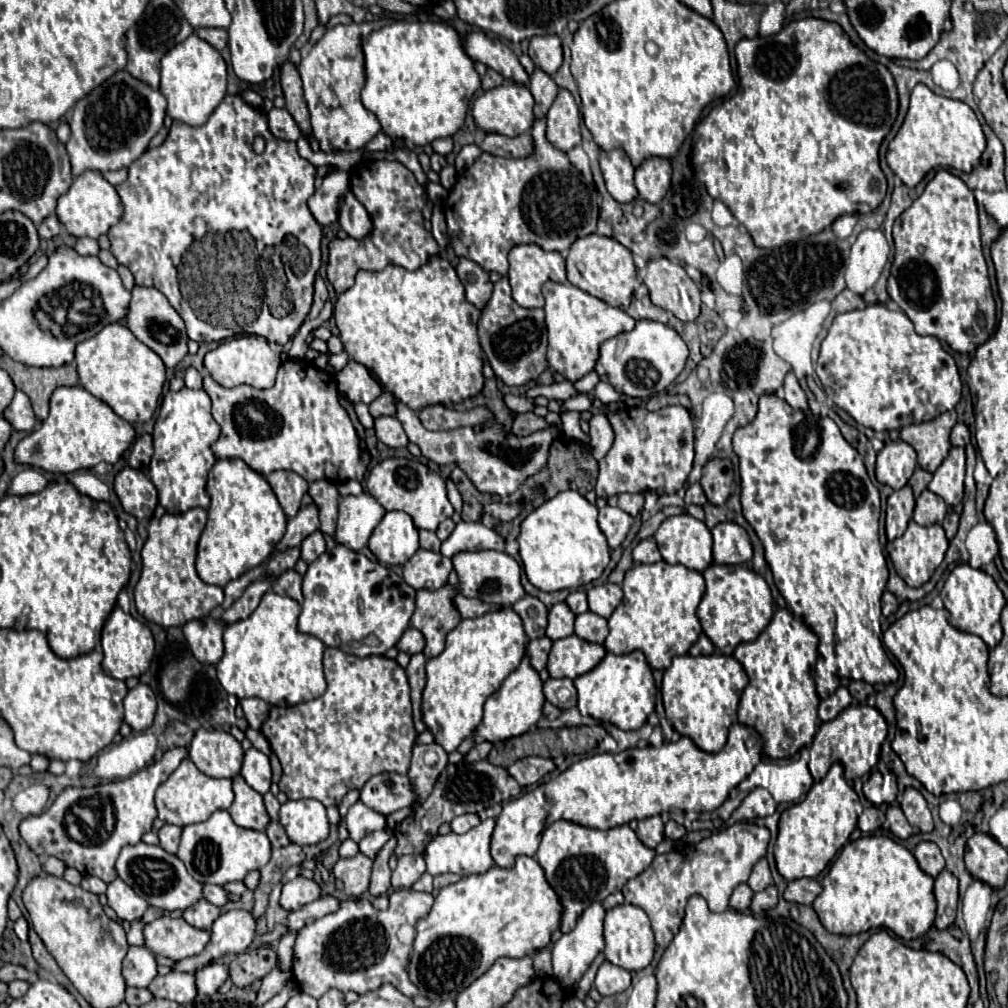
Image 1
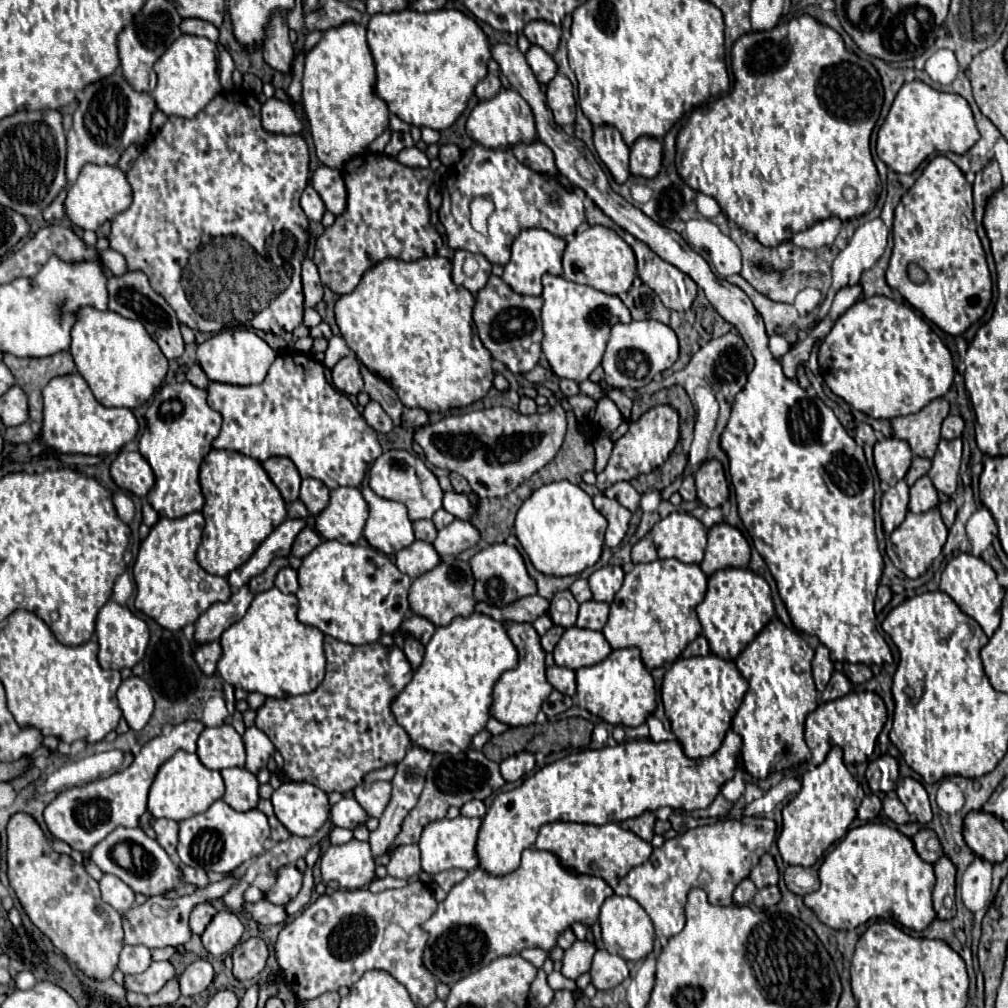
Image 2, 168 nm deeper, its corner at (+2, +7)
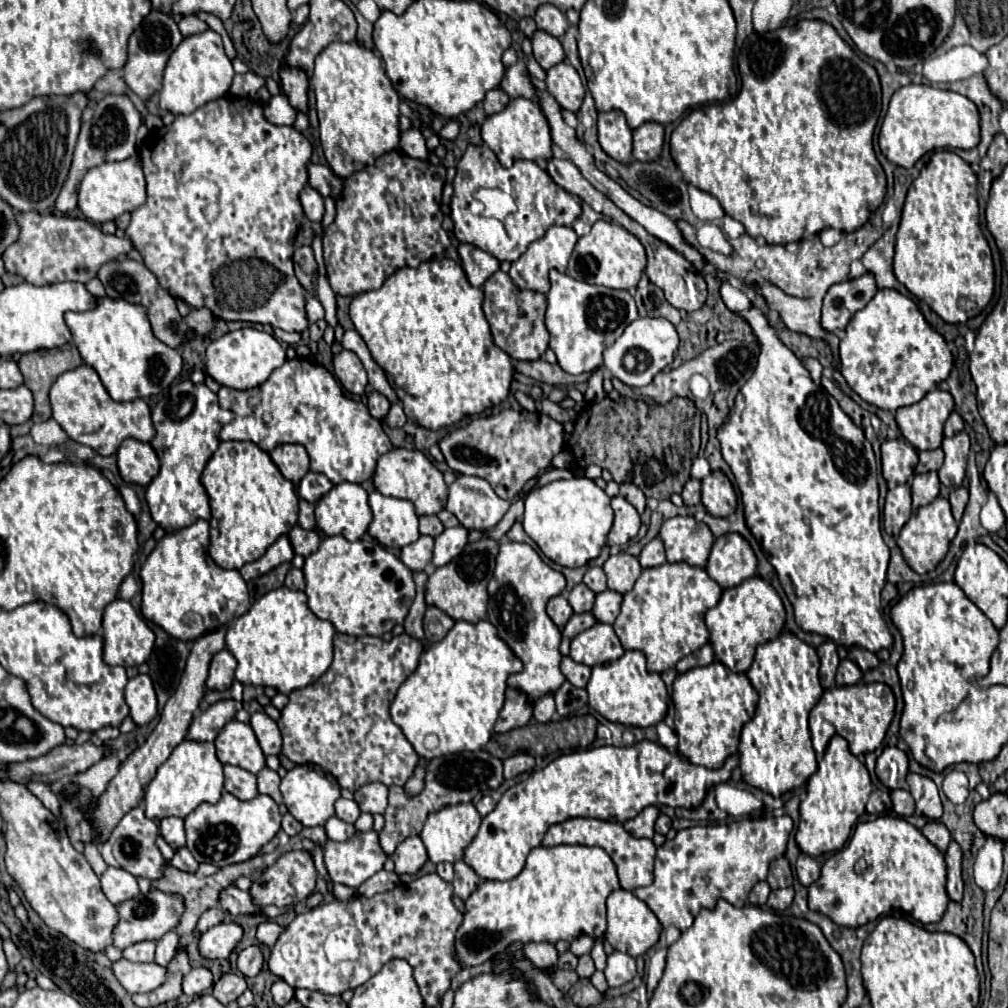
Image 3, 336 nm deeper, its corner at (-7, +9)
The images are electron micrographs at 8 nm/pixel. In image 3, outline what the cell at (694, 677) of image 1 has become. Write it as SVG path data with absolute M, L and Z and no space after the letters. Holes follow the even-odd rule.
M712 661L706 667L680 673L674 681L672 701L676 707L678 751L694 765L718 769L728 755L736 753L742 725L752 719L758 693L746 673L734 673L724 663Z

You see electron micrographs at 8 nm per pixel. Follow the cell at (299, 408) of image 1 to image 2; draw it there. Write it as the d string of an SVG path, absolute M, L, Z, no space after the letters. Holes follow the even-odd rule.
M303 353L279 355L273 361L267 377L259 385L239 387L239 385L227 385L227 383L211 383L207 393L209 393L207 397L209 407L223 415L221 433L213 441L215 449L237 451L261 463L277 455L289 457L299 469L301 477L319 479L329 489L335 489L341 485L357 487L363 481L369 465L381 455L377 431L367 425L367 421L361 417L361 413L343 393L339 393L335 387L329 385L329 381L325 379L323 363L313 361L313 357L309 355L303 355Z

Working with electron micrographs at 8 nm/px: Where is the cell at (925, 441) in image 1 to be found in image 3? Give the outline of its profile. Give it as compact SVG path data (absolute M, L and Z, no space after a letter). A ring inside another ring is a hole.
M932 389L932 393L924 397L924 401L898 409L896 423L902 435L918 451L932 451L940 449L944 439L942 429L952 411L954 411L952 395L942 389Z

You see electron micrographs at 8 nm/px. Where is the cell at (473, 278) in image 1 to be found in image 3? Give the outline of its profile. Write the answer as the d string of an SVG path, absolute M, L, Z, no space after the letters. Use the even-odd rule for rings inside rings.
M464 243L458 247L458 253L462 259L462 269L474 287L482 287L484 281L500 269L500 261L476 245Z

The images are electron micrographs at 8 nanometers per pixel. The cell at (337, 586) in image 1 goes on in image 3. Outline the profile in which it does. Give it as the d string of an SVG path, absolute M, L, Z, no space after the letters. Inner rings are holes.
M342 535L336 537L324 537L318 551L306 557L306 563L302 567L306 577L306 589L308 595L308 607L318 619L326 619L334 625L338 633L346 635L372 635L382 637L384 633L392 631L394 625L404 623L408 609L416 597L416 583L414 573L388 549L384 549L378 541L346 541Z

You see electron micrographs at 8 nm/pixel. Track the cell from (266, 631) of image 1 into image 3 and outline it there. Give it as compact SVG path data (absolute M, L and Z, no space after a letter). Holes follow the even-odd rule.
M280 587L262 595L248 613L238 617L226 631L226 649L236 657L236 679L242 685L272 687L292 693L318 681L332 665L334 625L318 619L308 609L304 591Z

